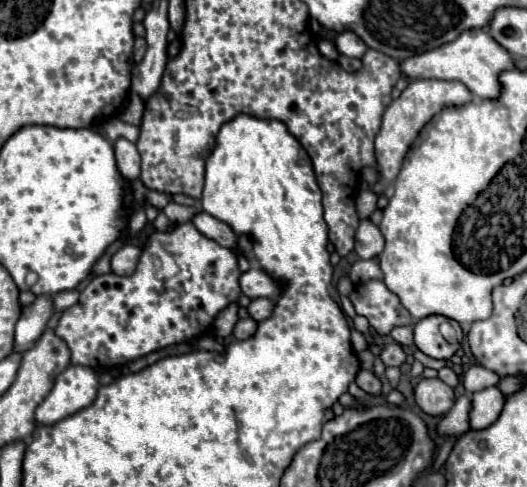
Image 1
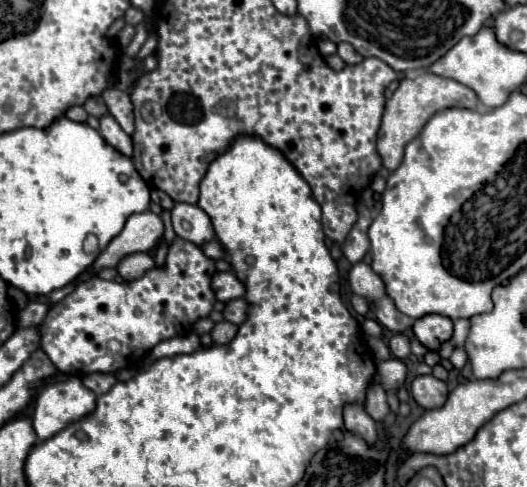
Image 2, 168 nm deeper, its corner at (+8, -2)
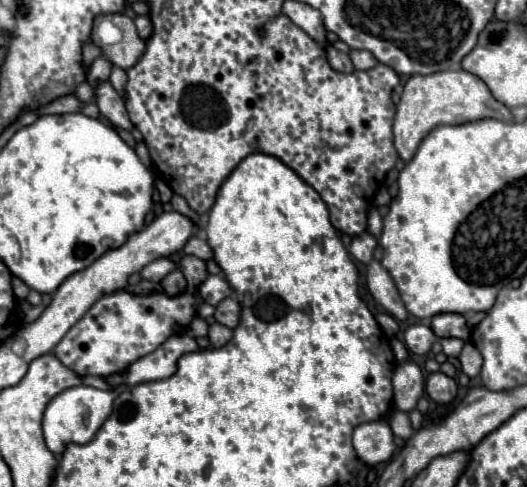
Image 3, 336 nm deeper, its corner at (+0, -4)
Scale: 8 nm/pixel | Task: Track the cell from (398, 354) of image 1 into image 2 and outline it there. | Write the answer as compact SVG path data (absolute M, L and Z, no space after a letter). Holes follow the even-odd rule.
M393 335L389 341L389 349L393 353L393 357L397 359L405 359L411 351L409 351L409 339L405 335Z

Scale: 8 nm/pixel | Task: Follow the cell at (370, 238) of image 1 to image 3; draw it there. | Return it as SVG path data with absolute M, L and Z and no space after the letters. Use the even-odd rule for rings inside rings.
M365 231L365 233L357 235L357 237L353 237L349 251L351 251L352 258L361 261L361 263L369 263L373 259L375 245L377 245L377 239L371 233Z

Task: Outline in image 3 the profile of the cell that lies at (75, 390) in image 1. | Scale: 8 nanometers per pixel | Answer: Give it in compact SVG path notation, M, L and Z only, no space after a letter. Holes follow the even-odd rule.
M79 385L79 387L65 389L57 397L53 397L43 415L43 433L45 433L45 443L47 443L49 451L53 455L63 455L63 451L67 449L69 443L79 443L79 445L89 443L95 437L95 433L99 431L99 427L105 423L105 419L111 415L115 397L124 390L124 385L107 389L107 391Z

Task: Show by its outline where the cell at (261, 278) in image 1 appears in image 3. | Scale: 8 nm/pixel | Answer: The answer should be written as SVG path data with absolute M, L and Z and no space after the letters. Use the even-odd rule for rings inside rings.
M209 275L199 287L197 287L197 293L199 297L209 303L209 305L217 305L221 299L229 297L231 295L231 287L229 283L225 281L225 277L221 275Z

